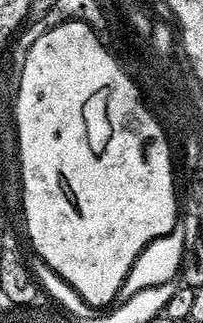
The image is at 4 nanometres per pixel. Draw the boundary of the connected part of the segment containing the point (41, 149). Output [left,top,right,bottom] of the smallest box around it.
[18,20,180,307]

